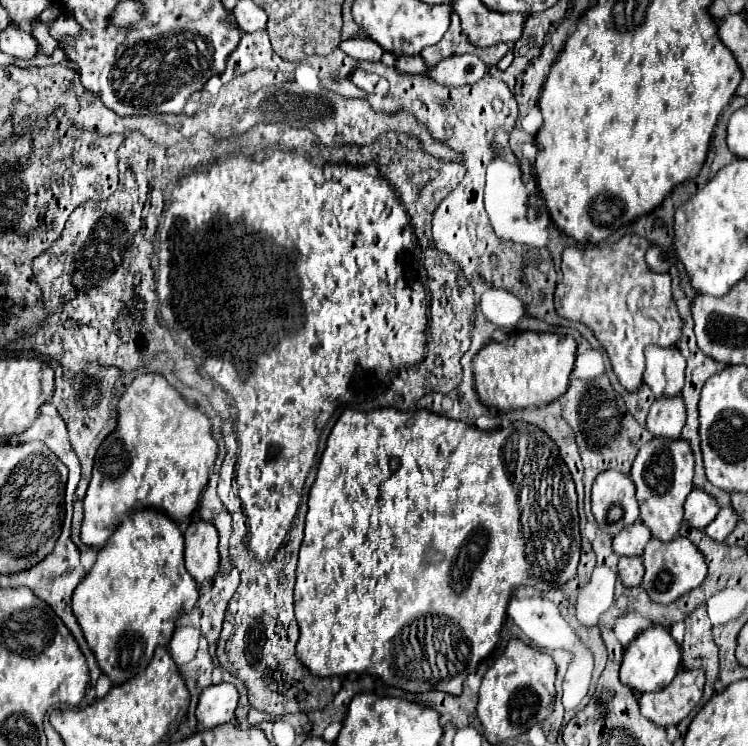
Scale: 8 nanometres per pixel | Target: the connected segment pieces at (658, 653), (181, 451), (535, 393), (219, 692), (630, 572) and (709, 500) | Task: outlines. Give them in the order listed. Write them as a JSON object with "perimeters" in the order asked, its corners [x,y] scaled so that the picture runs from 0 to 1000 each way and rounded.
{"perimeters":[[[[884,836],[868,839],[860,845],[833,874],[833,890],[830,890],[830,914],[844,920],[852,928],[876,928],[886,925],[905,903],[905,895],[910,890],[910,874],[905,861],[897,855],[894,845]]],[[[213,499],[183,504],[164,525],[156,552],[156,574],[138,590],[130,603],[122,649],[111,670],[114,697],[108,705],[108,724],[111,729],[130,737],[138,735],[148,721],[164,692],[164,684],[175,684],[183,676],[213,681],[239,702],[250,700],[266,676],[269,660],[279,646],[279,630],[290,614],[290,592],[282,582],[282,563],[274,558],[271,550],[250,542],[242,525],[234,523]]],[[[686,445],[672,458],[654,458],[632,483],[635,523],[648,544],[670,552],[739,539],[758,525],[769,466],[771,461],[763,450],[721,445]]],[[[295,914],[277,920],[266,933],[263,968],[269,976],[285,976],[314,962],[314,949],[320,941],[320,928],[311,917]]],[[[828,748],[828,775],[836,786],[854,786],[862,769],[862,761],[857,756],[857,748]]],[[[926,654],[926,660],[916,670],[916,697],[926,708],[934,708],[934,710],[940,710],[945,705],[945,700],[956,697],[961,684],[964,681],[961,681],[956,665],[951,665],[934,654]]]]}

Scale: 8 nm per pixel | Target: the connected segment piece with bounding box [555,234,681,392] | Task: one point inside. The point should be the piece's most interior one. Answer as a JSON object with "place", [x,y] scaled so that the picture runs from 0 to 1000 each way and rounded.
{"place":[797,377]}

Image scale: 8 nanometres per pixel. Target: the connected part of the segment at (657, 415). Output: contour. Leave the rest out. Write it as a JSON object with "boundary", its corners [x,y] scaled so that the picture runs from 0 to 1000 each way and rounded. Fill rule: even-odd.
{"boundary":[[[910,531],[878,534],[870,542],[862,566],[865,576],[873,584],[886,584],[886,587],[908,587],[913,568],[916,568],[916,542]]]}

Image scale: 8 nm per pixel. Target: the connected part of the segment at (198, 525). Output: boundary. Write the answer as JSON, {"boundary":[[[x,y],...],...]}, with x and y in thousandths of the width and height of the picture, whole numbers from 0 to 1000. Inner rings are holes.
{"boundary":[[[258,697],[247,710],[247,756],[253,769],[269,783],[285,777],[293,761],[293,713],[277,697]]]}

